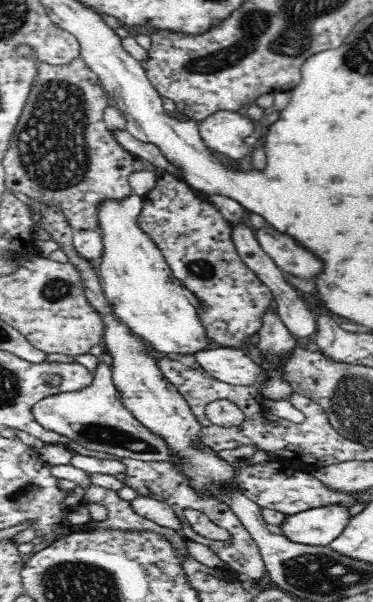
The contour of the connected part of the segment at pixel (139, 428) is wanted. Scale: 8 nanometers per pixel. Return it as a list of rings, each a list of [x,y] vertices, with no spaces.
[[[98,362],[93,383],[89,387],[55,393],[33,405],[35,420],[48,430],[53,430],[81,446],[103,453],[112,453],[131,460],[165,461],[173,464],[173,452],[163,436],[154,434],[123,406],[115,396],[111,366]]]

